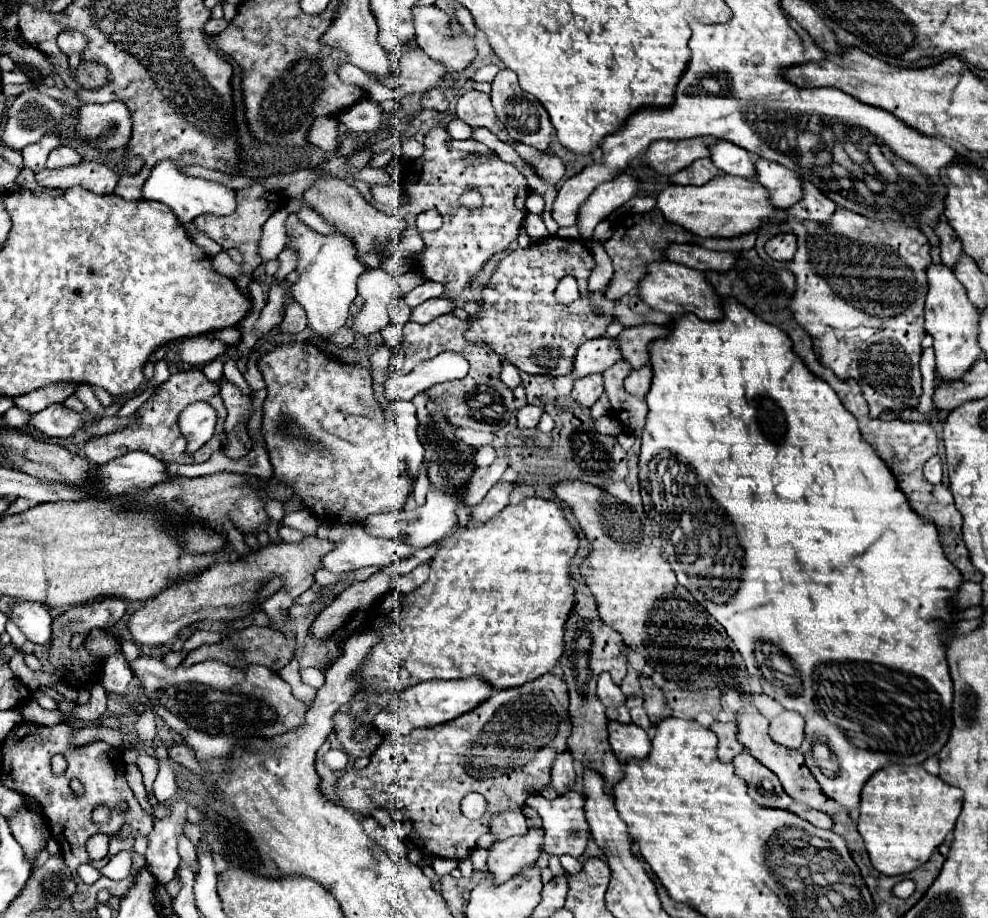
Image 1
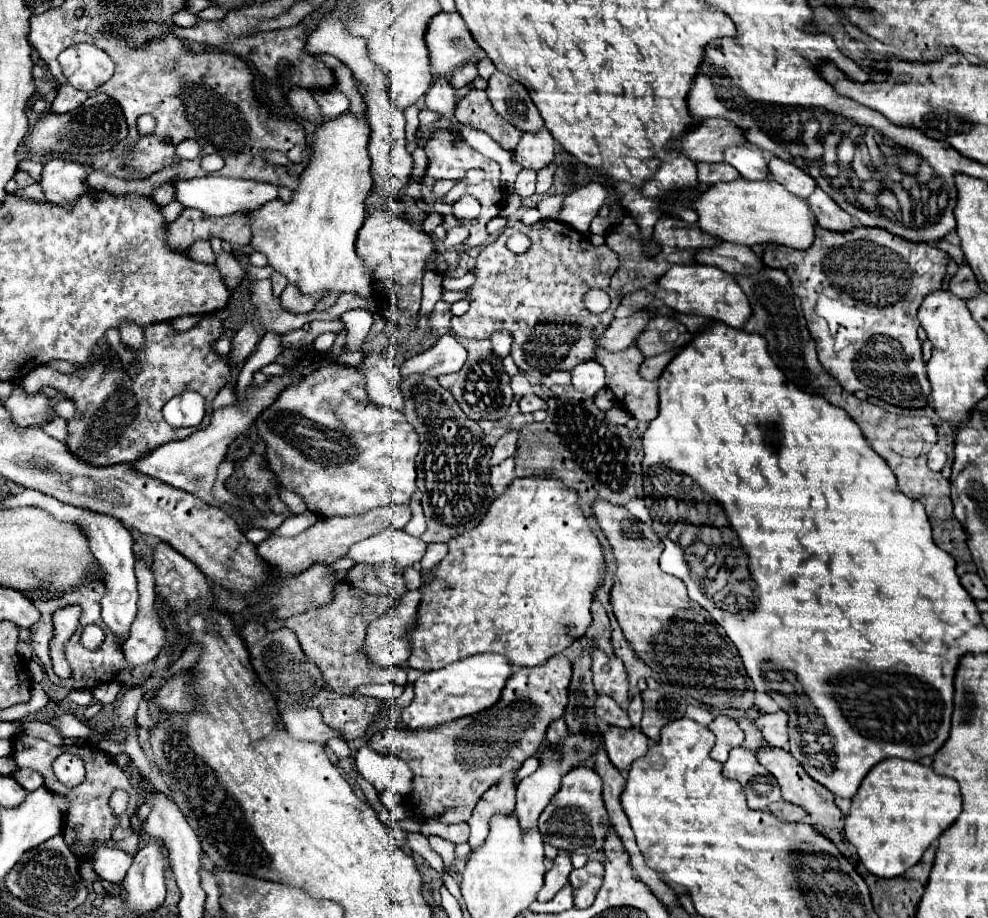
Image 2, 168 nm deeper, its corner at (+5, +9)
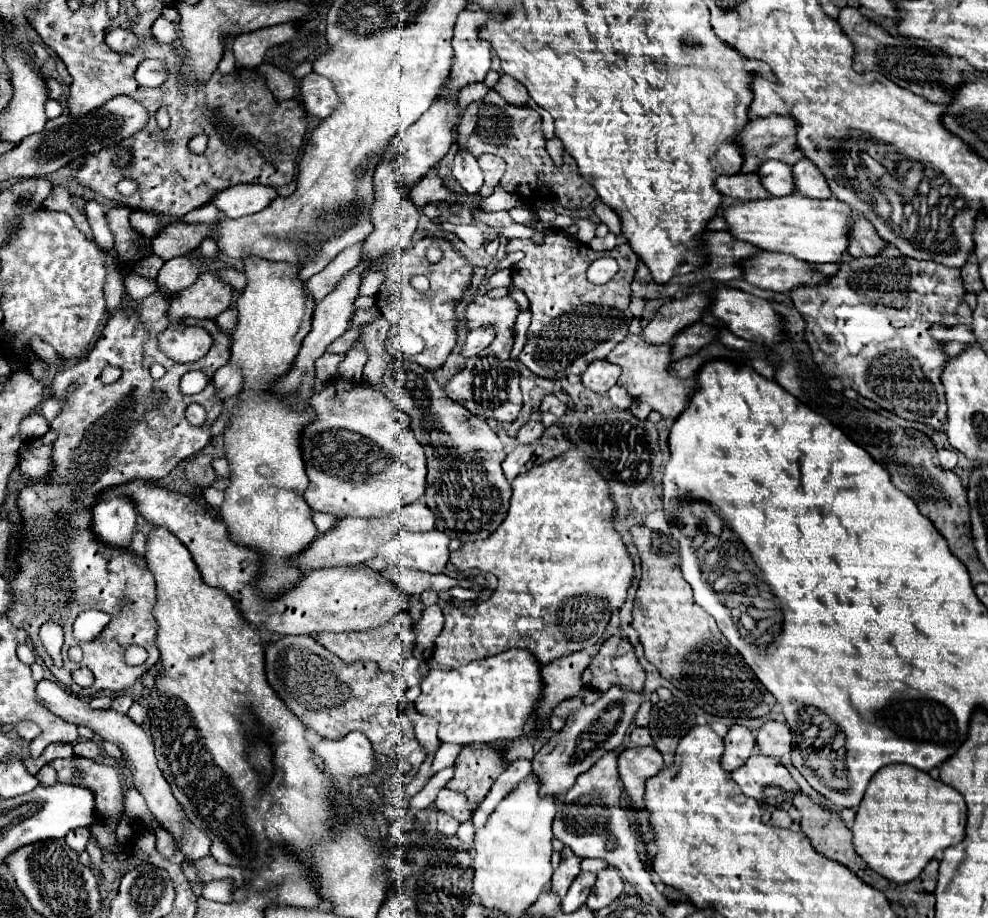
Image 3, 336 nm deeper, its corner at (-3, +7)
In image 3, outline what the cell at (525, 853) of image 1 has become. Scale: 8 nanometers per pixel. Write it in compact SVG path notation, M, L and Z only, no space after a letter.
M613 684L607 692L601 694L595 704L583 704L581 708L571 712L565 728L561 732L555 732L553 738L543 744L531 760L533 772L539 776L541 782L541 794L563 796L575 784L575 778L579 774L587 772L605 752L617 750L623 744L625 734L643 702L643 692L633 692L619 684Z

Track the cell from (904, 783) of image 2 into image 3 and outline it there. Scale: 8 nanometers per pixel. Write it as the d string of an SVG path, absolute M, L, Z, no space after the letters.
M911 766L881 768L869 782L853 824L853 846L871 870L891 882L911 882L937 852L965 838L967 806L957 790Z

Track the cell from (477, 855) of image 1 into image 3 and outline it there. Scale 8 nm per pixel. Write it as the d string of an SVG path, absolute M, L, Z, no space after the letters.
M519 758L505 768L505 772L495 780L489 794L485 796L485 800L473 814L475 828L481 828L485 824L485 818L489 818L489 814L495 810L495 806L501 802L501 798L505 798L505 794L509 794L509 790L513 790L513 786L517 782L527 778L527 774L531 774L531 762L527 758Z

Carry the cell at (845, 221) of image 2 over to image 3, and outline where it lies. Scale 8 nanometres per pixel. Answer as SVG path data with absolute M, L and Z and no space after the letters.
M857 216L857 226L853 226L853 242L851 242L849 254L853 258L877 256L881 252L881 248L885 248L885 246L887 244L877 234L877 230L871 226L871 222L865 220L863 216Z

